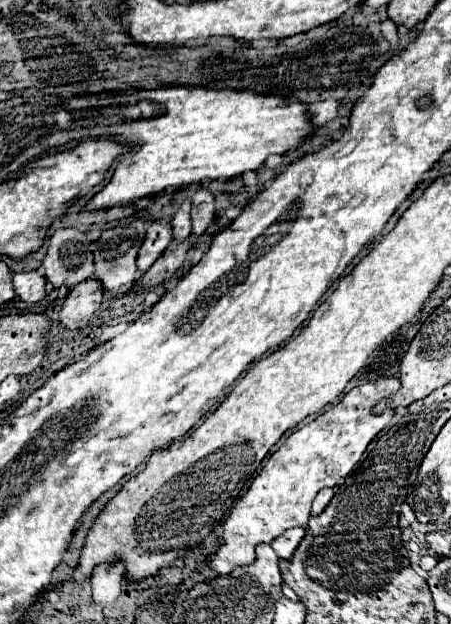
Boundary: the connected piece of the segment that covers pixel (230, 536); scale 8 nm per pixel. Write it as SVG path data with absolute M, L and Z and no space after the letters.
M377 378L355 386L337 406L295 430L285 444L265 460L263 470L253 480L247 494L235 504L223 526L223 546L209 556L209 566L217 576L229 576L237 566L251 564L255 560L257 544L271 544L287 528L307 526L317 492L325 486L337 486L339 478L345 478L355 468L369 442L393 418L393 410L385 410L381 416L373 416L371 410L377 402L389 398L397 390L397 378Z

